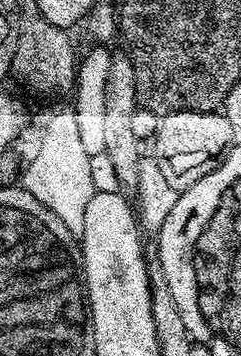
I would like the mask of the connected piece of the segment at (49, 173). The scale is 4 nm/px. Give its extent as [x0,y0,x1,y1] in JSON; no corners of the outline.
[27,109,94,235]

